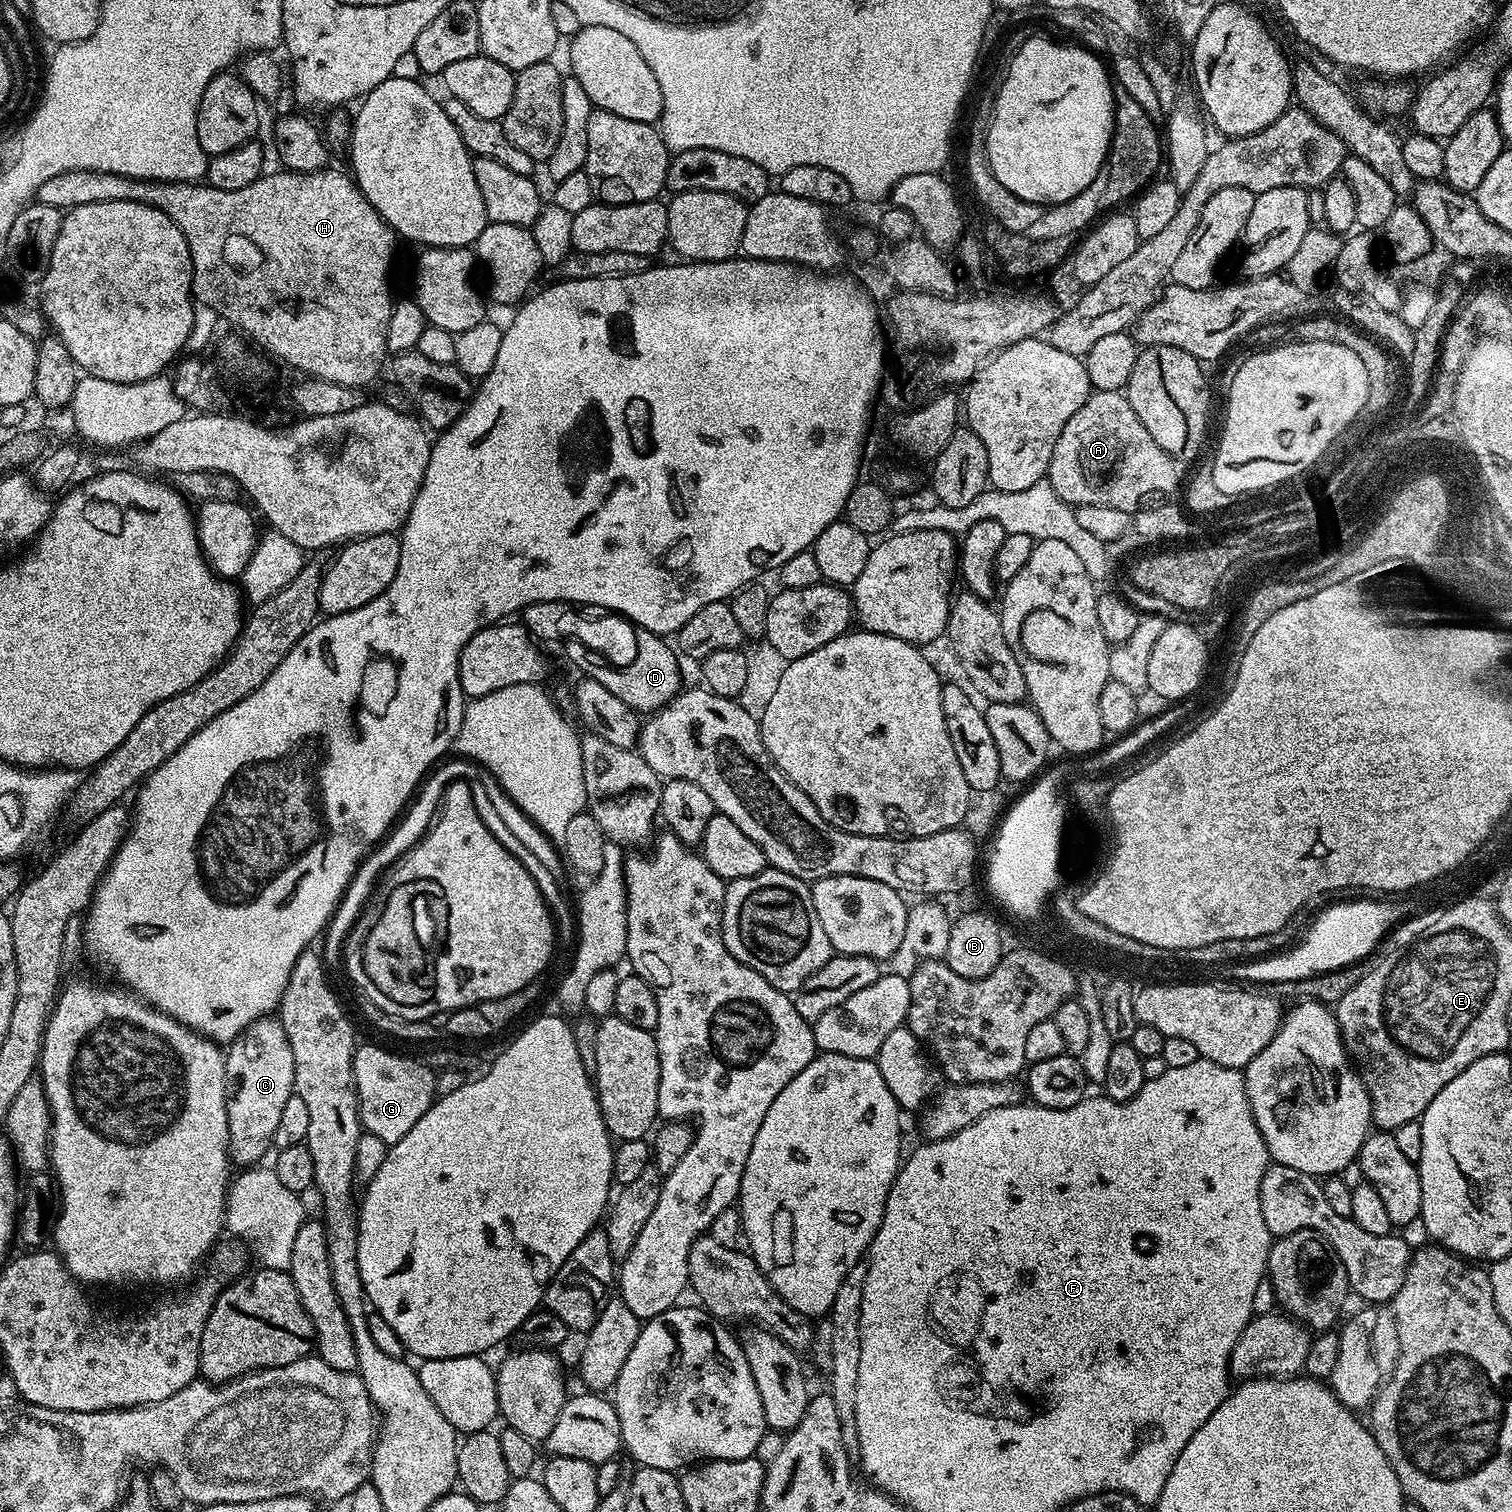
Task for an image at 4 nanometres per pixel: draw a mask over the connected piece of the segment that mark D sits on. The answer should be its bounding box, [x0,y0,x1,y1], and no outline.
[562,630,681,714]

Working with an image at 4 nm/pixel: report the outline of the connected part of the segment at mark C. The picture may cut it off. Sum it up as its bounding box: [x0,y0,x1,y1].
[224,1019,294,1166]

